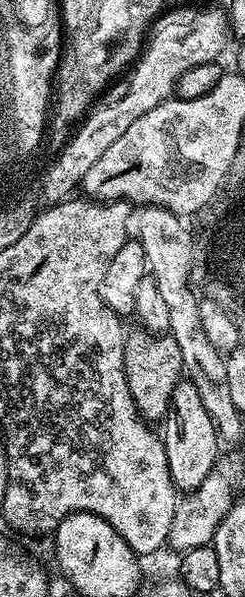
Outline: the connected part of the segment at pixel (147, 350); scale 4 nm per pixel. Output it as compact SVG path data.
M134 329L125 337L123 348L123 369L126 370L126 384L135 408L146 422L161 421L171 409L174 386L180 383L185 362L182 358L180 341L172 335L146 332Z

